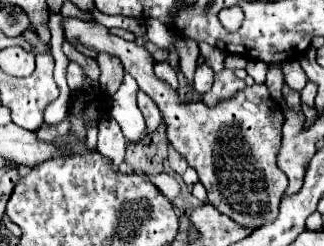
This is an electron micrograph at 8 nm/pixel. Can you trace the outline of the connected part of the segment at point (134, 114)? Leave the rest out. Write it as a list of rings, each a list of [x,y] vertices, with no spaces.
[[[124,73],[124,81],[120,85],[120,89],[114,93],[114,97],[110,97],[108,103],[108,113],[118,121],[124,137],[128,141],[140,139],[140,135],[144,133],[144,117],[136,105],[136,91],[138,85],[134,81],[132,75]]]

